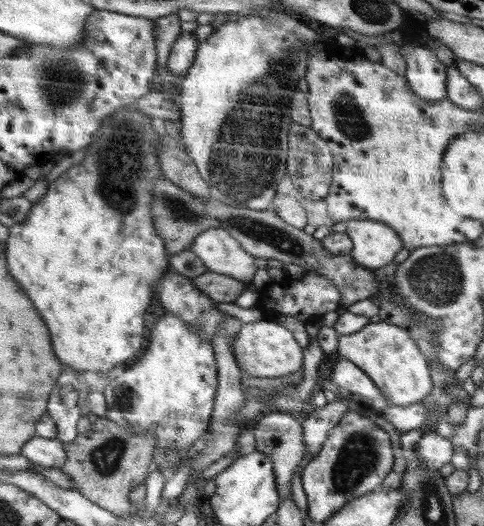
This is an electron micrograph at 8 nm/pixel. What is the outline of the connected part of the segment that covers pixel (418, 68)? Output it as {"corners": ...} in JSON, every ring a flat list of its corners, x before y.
{"corners":[[425,46,399,47,406,62,405,78,419,98,440,101,447,99,447,66]]}

